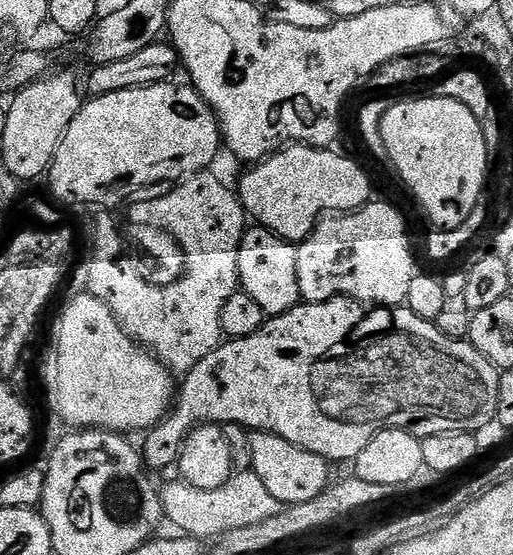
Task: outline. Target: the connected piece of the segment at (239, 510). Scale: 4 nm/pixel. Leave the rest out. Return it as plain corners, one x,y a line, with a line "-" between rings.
252,471
246,473
235,472
220,487
215,489
201,489
195,485
187,485
185,480
170,481
165,486
161,486
162,495
162,512
167,522
171,521
175,525
179,534
187,537
197,537
199,539
207,539
206,537
214,537
220,539
228,531
234,531
240,527
252,527
256,523
264,523
269,517
274,517
280,512
280,506
276,499
272,499
272,495
268,495
268,490
264,488
264,483
260,483
260,479

